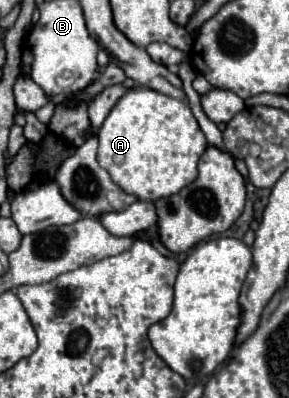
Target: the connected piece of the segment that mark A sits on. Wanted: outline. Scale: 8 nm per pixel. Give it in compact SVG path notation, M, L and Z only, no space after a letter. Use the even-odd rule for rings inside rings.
M134 86L112 108L98 132L98 164L124 192L140 200L168 198L194 182L198 160L206 150L206 136L200 130L190 106L152 88Z

